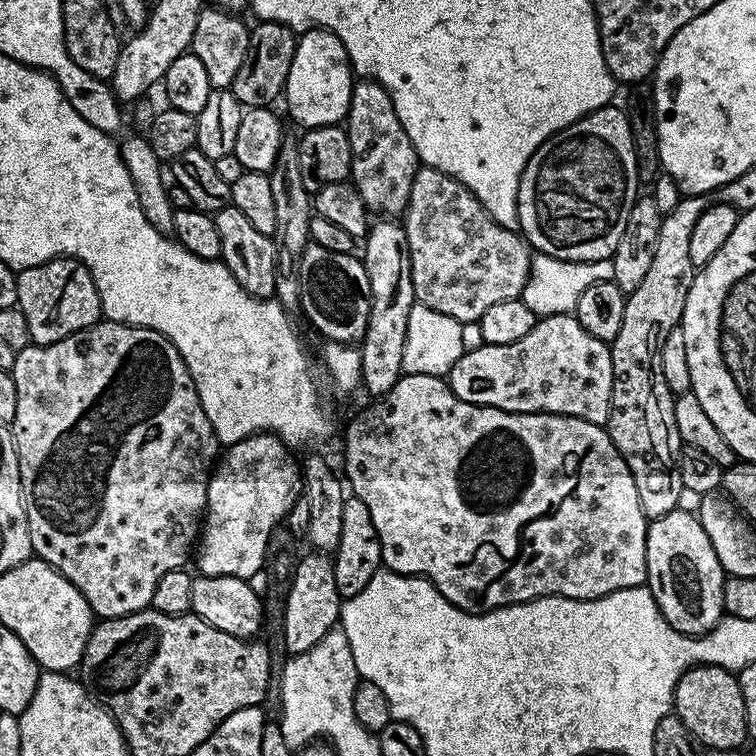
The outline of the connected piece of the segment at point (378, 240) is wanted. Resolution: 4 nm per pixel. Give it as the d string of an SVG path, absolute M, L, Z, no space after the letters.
M376 218L371 221L367 236L363 237L364 269L366 278L370 278L370 322L366 326L364 339L359 341L360 349L360 382L363 391L369 392L369 397L385 396L395 384L400 381L404 372L402 354L406 354L406 322L410 322L410 310L416 305L414 294L414 278L410 278L410 246L406 242L406 230L403 223L392 218Z

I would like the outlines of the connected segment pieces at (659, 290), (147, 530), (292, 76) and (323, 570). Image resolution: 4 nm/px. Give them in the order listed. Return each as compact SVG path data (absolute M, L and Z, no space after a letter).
M688 194L680 199L678 206L670 210L670 214L662 217L658 230L658 242L654 245L654 259L646 278L638 286L638 290L627 293L626 314L622 317L622 330L618 330L618 338L610 341L612 350L612 405L608 415L608 436L614 442L620 456L630 466L630 474L634 474L634 486L638 486L638 498L642 502L642 510L650 518L665 516L678 509L678 494L683 490L682 474L678 474L678 458L680 457L680 435L674 422L674 393L668 389L666 378L662 374L662 358L660 351L664 339L670 330L678 327L684 307L686 294L690 294L692 280L698 269L690 262L690 234L694 234L694 225L698 218L711 204L713 197L708 194Z
M104 318L86 330L70 334L53 344L29 344L16 354L11 373L14 387L18 389L18 410L10 427L12 441L16 443L20 493L24 496L33 553L63 574L80 591L82 598L86 598L92 607L93 617L113 620L145 611L154 598L158 578L162 578L162 574L170 574L170 570L185 567L193 555L208 507L208 478L218 460L218 441L210 426L210 418L206 418L206 410L202 410L202 402L186 362L161 332Z
M310 28L297 39L283 99L288 100L288 112L301 124L301 129L340 124L348 114L353 83L354 73L346 46L333 32Z
M324 554L301 555L292 573L292 585L284 600L284 635L282 643L289 653L305 652L314 646L331 628L337 627L340 618L341 598L334 586L332 560Z

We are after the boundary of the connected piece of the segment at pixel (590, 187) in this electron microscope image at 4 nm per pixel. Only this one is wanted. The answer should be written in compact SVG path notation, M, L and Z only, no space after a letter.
M616 107L594 110L561 132L555 132L526 162L518 186L516 219L519 231L537 253L559 260L577 260L580 264L606 260L614 254L622 230L626 230L630 206L634 206L641 187L628 114L623 107Z

